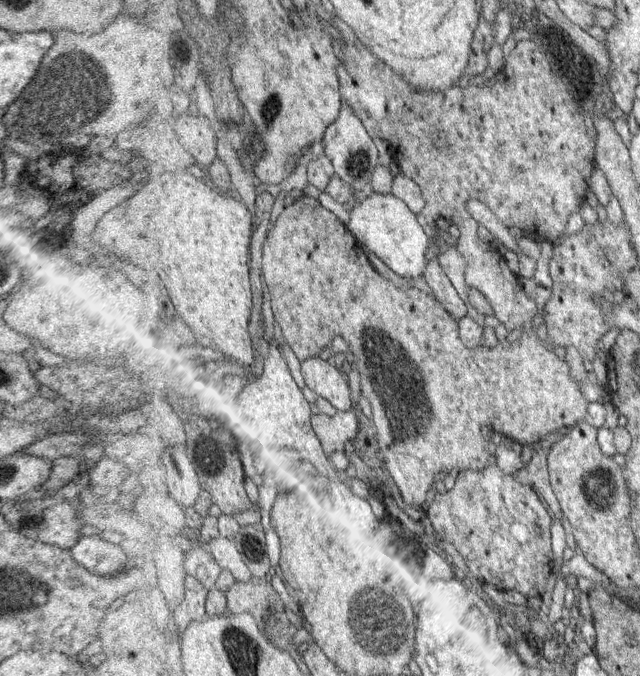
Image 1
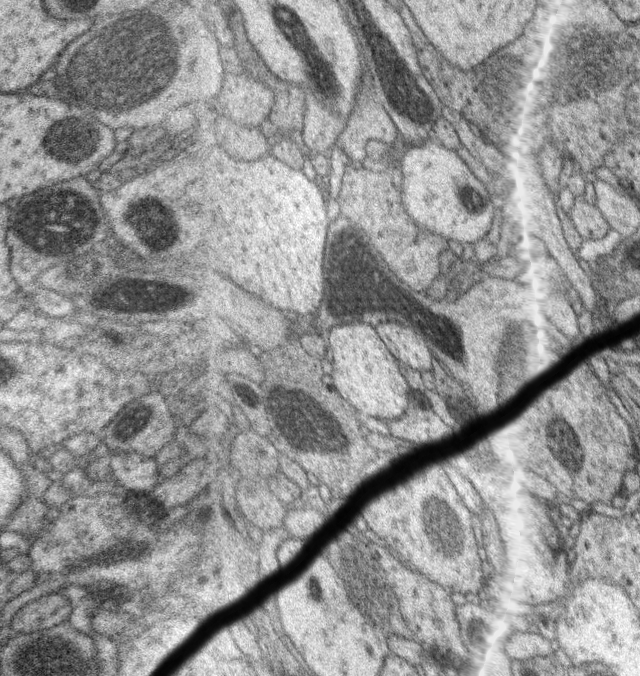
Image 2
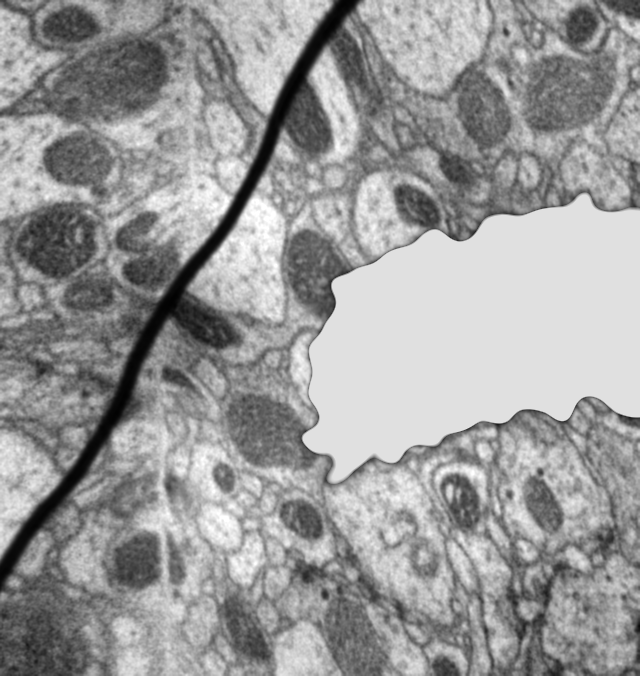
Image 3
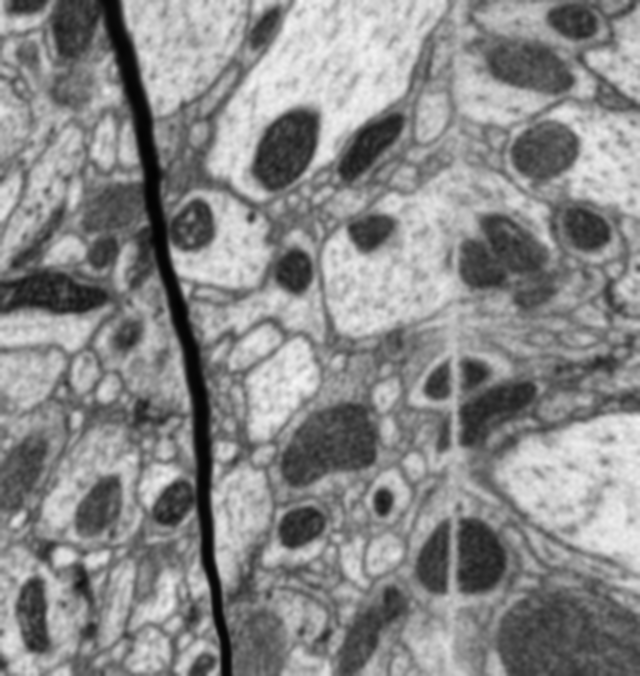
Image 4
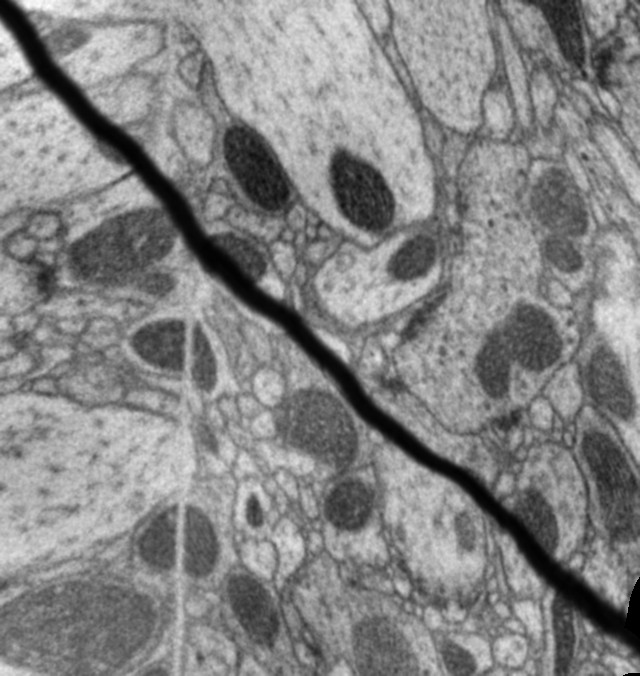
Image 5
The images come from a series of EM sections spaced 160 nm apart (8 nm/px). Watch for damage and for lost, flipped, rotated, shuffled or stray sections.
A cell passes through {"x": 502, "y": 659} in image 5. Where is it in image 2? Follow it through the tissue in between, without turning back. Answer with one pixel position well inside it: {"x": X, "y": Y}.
{"x": 603, "y": 625}

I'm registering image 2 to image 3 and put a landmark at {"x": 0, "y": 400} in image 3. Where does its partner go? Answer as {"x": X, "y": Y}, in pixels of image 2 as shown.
{"x": 23, "y": 382}

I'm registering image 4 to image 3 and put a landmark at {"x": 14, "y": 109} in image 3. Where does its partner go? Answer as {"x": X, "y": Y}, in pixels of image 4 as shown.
{"x": 628, "y": 105}

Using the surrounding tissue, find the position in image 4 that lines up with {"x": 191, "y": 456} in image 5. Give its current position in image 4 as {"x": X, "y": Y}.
{"x": 444, "y": 465}

